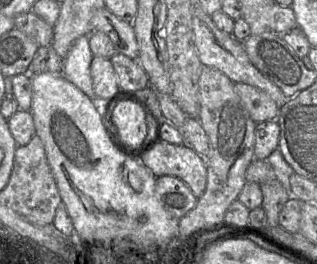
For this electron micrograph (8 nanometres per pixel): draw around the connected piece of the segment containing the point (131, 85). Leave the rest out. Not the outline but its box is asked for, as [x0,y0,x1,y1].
[111,52,149,95]

